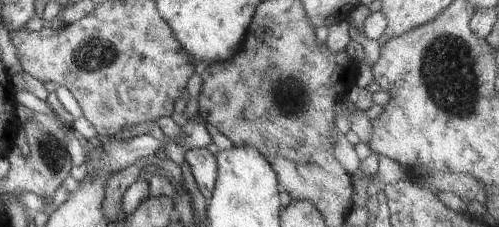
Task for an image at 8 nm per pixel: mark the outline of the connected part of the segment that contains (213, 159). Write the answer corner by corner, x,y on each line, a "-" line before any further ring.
194,148
190,152
190,160
200,193
210,200
219,175
217,157
207,148

